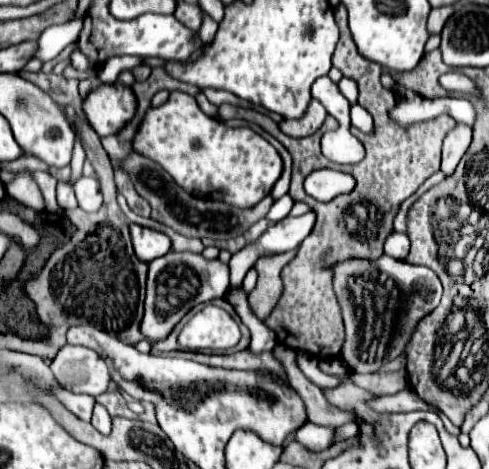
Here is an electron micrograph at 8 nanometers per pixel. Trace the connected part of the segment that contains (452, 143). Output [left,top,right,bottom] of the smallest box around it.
[442,122,472,176]

